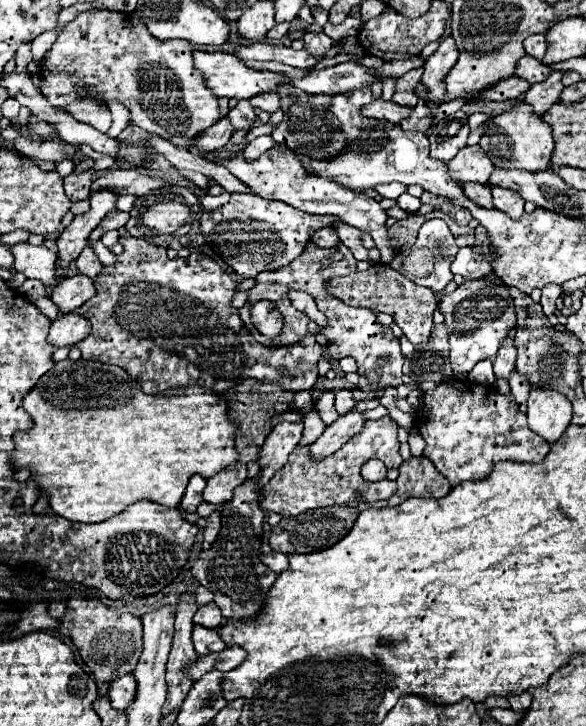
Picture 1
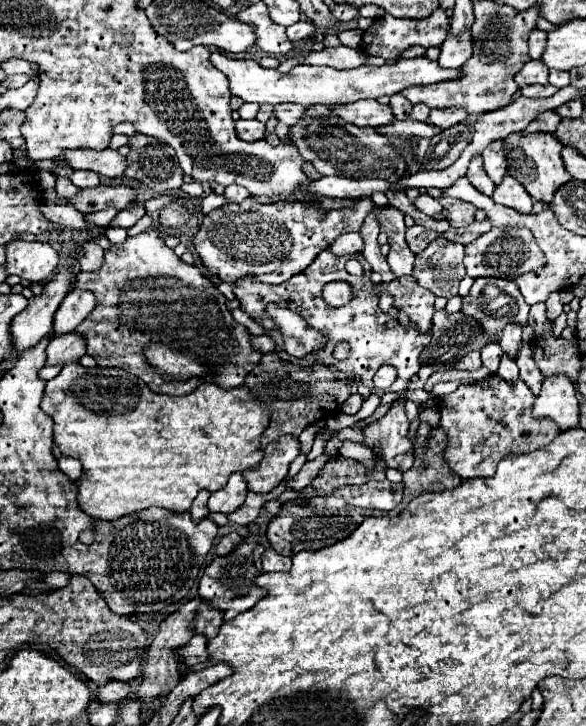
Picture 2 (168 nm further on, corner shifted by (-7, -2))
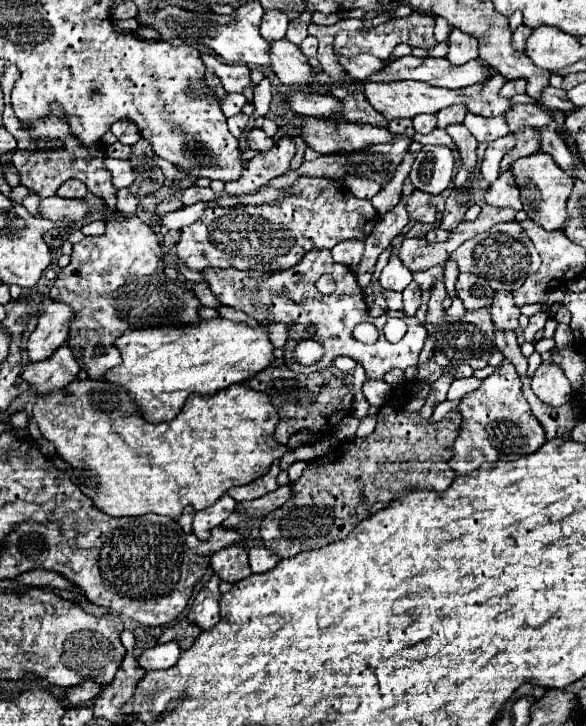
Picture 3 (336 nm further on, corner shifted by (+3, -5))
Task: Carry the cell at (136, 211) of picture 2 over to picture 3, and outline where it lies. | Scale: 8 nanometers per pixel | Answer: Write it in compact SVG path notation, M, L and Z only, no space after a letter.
M128 188L118 190L118 212L120 212L122 216L134 216L136 206L138 206L138 202L136 202L136 198L130 194Z

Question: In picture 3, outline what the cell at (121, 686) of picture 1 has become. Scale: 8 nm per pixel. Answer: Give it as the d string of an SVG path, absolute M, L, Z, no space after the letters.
M84 680L78 686L72 686L66 690L66 700L70 706L82 706L84 702L90 702L96 698L96 694L100 694L102 686L94 680Z

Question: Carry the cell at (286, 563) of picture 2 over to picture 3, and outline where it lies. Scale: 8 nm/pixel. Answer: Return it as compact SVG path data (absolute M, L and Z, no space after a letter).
M252 546L248 550L248 554L250 554L250 568L258 574L262 574L266 570L272 570L280 560L272 550L262 548L262 546Z

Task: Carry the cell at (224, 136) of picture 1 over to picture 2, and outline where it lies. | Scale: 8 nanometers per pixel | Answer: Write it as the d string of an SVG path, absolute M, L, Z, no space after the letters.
M238 119L236 121L236 135L244 141L258 141L258 139L264 139L264 131L266 131L266 125L260 123L258 119L252 119L252 121L242 121Z

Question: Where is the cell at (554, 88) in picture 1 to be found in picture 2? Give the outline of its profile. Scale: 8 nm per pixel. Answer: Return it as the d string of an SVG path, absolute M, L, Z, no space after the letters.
M544 111L540 113L528 127L526 133L534 133L534 131L544 131L544 133L554 133L556 125L560 123L560 115L556 111Z

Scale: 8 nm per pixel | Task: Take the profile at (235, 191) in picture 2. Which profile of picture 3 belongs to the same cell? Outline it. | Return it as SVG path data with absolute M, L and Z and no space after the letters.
M280 138L276 144L262 154L256 154L243 166L240 180L226 182L224 190L230 195L248 193L254 188L268 184L268 180L286 174L290 170L290 160L296 154L296 144L292 138Z

